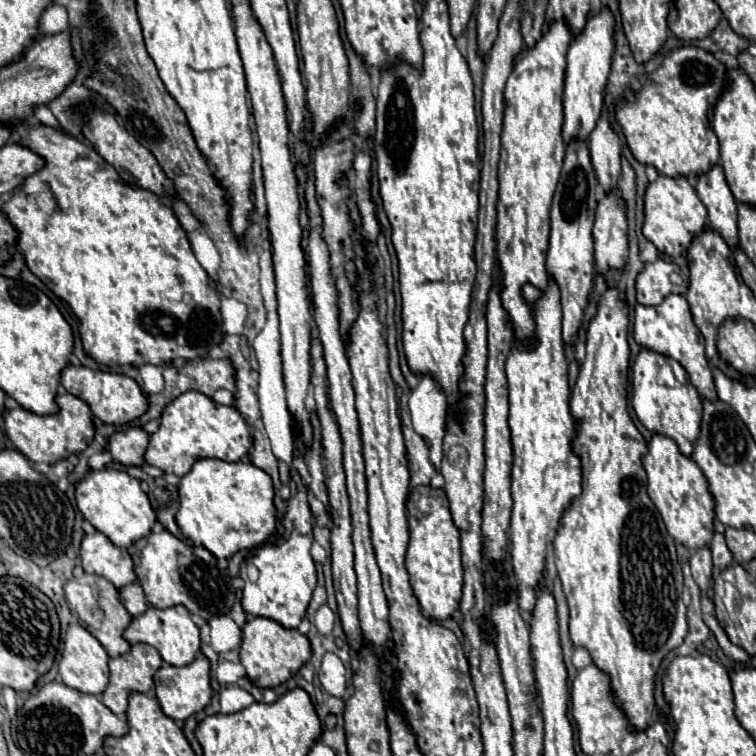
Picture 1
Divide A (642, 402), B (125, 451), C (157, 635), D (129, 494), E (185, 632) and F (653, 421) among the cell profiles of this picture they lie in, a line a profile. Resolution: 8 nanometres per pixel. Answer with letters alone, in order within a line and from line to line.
A F
B
C E
D

